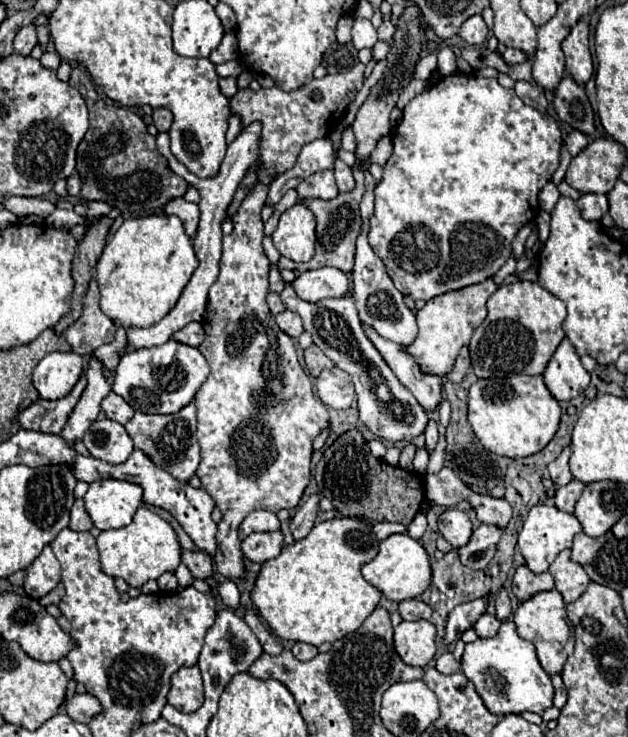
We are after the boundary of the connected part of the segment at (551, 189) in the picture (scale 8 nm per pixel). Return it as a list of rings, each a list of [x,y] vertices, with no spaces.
[[[549,181],[549,183],[541,189],[541,193],[539,193],[539,205],[541,205],[541,209],[549,213],[549,211],[555,207],[559,195],[561,195],[561,193],[557,191],[557,185],[555,185],[553,181]]]

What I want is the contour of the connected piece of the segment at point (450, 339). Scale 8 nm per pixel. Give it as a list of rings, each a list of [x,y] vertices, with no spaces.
[[[487,279],[477,285],[469,285],[457,291],[449,291],[443,295],[437,295],[435,299],[429,299],[421,311],[417,311],[417,339],[403,347],[407,355],[415,359],[415,363],[421,367],[423,373],[429,375],[447,375],[457,359],[457,353],[461,347],[469,345],[473,331],[483,323],[487,317],[487,299],[495,293],[497,285],[493,279]]]

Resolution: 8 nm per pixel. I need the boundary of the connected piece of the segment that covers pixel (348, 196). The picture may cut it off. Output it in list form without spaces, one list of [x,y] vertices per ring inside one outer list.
[[[358,161],[353,166],[353,176],[356,181],[355,189],[349,193],[339,193],[335,199],[303,199],[301,203],[313,211],[315,219],[317,219],[317,245],[315,245],[315,257],[309,263],[303,263],[299,271],[309,271],[309,269],[319,269],[319,267],[337,267],[345,273],[351,271],[353,267],[353,257],[355,257],[355,239],[359,235],[361,229],[361,217],[359,213],[359,205],[361,197],[365,193],[363,187],[364,172],[368,165],[361,165]]]

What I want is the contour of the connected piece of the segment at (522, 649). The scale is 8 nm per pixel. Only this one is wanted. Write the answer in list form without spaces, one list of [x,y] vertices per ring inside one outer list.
[[[503,621],[497,635],[491,639],[479,637],[477,641],[467,643],[461,657],[461,671],[475,685],[477,695],[493,715],[525,711],[543,715],[543,711],[553,705],[553,685],[537,659],[535,645],[519,637],[513,621]]]

